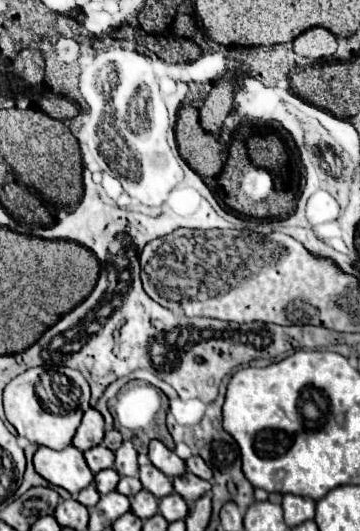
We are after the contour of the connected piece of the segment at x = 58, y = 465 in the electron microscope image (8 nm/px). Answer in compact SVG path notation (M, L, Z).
M71 444L63 450L37 448L33 464L45 480L65 488L73 494L73 498L79 494L79 490L87 488L93 482L93 472L85 462L83 452Z

